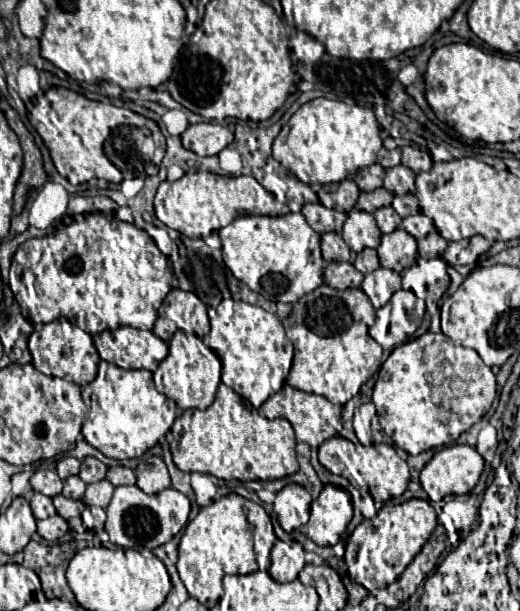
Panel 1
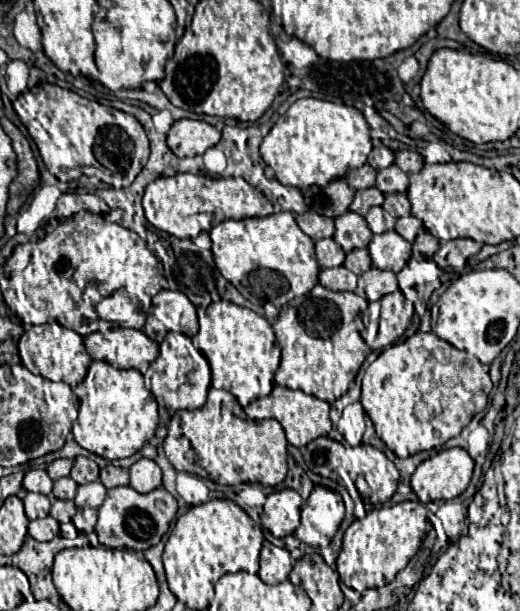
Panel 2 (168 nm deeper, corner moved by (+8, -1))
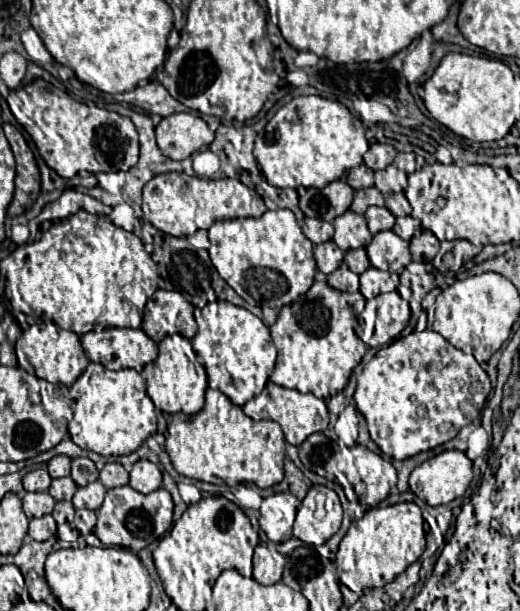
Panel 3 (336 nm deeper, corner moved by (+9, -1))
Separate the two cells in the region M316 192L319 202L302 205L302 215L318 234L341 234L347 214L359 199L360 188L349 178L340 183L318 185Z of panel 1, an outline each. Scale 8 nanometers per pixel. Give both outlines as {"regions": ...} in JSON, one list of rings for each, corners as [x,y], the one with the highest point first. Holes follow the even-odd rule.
{"regions":[[[[352,178],[340,183],[318,185],[316,192],[321,205],[347,214],[355,208],[360,196],[360,188]]],[[[320,202],[302,205],[301,213],[308,225],[318,234],[326,232],[341,234],[347,218],[347,213],[324,207]]]]}

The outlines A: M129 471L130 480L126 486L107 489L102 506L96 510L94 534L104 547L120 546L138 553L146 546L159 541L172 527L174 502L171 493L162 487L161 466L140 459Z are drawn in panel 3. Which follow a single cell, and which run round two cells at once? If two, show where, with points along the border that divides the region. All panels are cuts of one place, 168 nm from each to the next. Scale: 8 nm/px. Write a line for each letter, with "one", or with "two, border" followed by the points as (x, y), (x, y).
A: two, border (128, 485), (143, 493), (162, 487)

